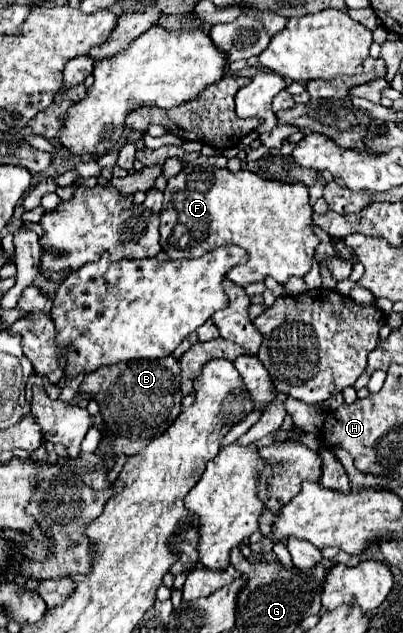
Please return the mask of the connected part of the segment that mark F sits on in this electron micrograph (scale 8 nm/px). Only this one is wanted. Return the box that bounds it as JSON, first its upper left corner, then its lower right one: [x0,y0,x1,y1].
[161,165,321,285]

